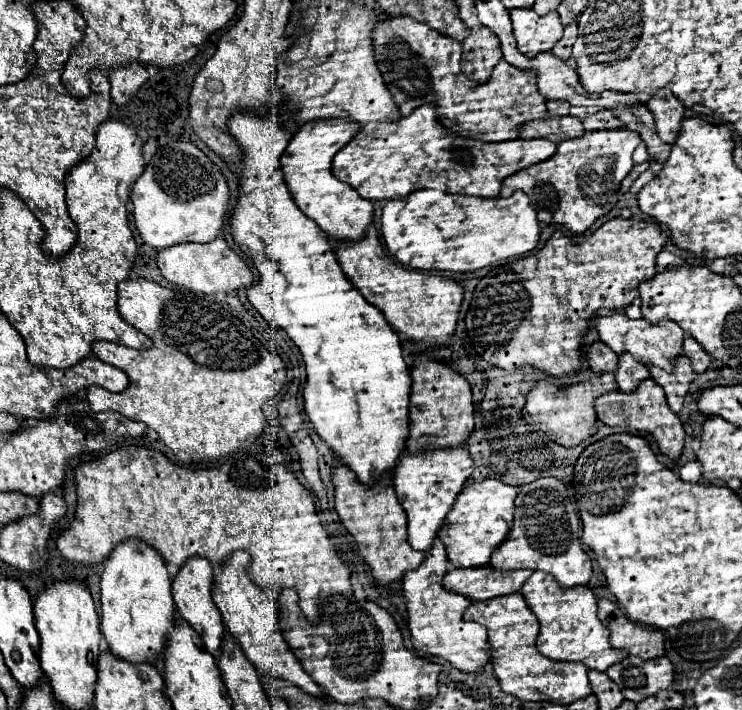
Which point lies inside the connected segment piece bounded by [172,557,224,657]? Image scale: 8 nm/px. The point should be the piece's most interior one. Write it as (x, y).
(191, 589)

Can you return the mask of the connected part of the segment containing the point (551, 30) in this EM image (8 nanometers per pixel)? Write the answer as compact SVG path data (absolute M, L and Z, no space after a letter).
M512 9L510 19L514 25L518 49L528 57L540 51L550 51L562 37L562 23L556 11L540 17L532 9Z

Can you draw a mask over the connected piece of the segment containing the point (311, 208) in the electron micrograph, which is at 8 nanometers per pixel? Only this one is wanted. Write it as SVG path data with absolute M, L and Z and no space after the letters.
M312 121L312 125L302 125L296 135L290 139L284 155L282 155L282 171L284 171L284 181L296 201L296 205L302 209L302 213L306 217L310 217L328 237L332 237L334 241L360 241L364 239L368 227L372 225L372 215L374 215L374 207L372 201L362 199L352 187L348 187L348 183L338 181L332 173L332 157L356 135L356 125L352 125L352 121Z

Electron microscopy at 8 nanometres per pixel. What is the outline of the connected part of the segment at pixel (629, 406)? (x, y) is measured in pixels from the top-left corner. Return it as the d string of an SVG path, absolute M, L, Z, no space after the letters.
M644 379L638 383L638 387L632 393L622 393L622 391L610 391L604 393L596 399L596 413L598 419L604 425L618 425L624 427L628 431L638 431L638 433L650 433L660 451L672 459L678 459L682 445L684 445L684 429L682 429L682 421L678 419L676 413L672 413L668 409L666 403L666 395L662 391L662 387L654 381L654 379Z

